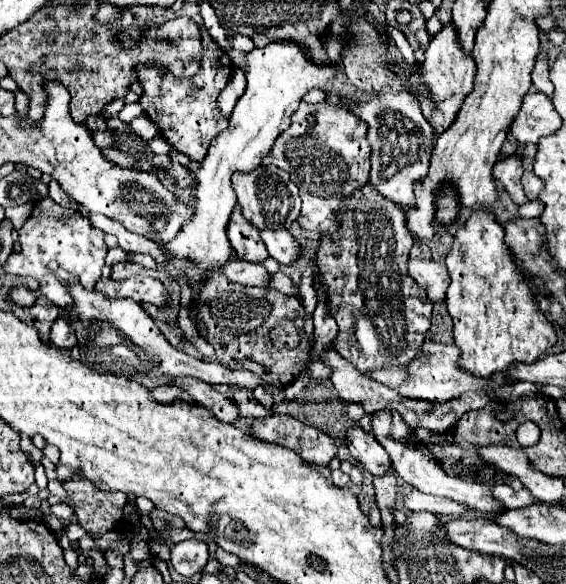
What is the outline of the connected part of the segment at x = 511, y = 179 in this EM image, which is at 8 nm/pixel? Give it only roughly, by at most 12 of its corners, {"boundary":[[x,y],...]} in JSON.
{"boundary":[[521,154],[501,160],[493,176],[517,206],[529,200],[521,186]]}

